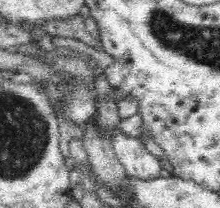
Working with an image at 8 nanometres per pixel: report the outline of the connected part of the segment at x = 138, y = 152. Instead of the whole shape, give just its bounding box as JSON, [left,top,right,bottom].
[111,129,162,182]

